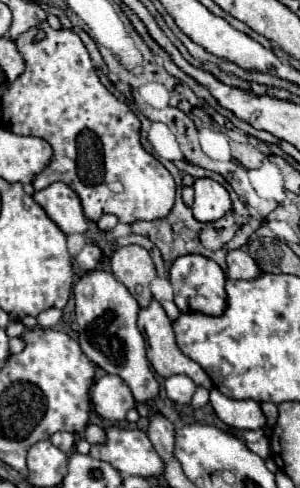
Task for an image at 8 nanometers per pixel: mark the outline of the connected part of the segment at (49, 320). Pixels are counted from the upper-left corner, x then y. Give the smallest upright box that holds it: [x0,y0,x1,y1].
[37,310,61,328]

